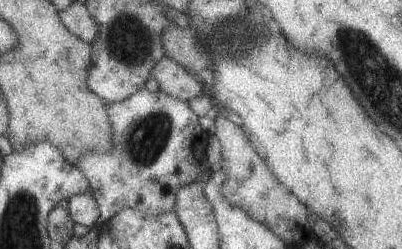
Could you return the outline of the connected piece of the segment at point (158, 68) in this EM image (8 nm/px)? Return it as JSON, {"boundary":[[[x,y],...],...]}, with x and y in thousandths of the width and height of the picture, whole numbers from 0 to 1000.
{"boundary":[[[418,221],[403,225],[383,261],[376,313],[393,337],[398,369],[448,406],[465,410],[502,378],[502,337],[493,313]]]}

